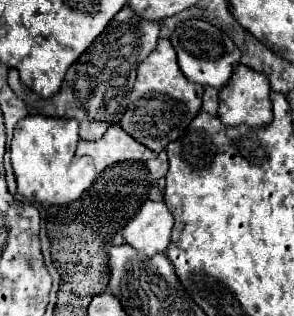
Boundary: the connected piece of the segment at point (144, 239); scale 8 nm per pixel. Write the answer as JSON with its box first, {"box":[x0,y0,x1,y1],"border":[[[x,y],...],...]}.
{"box":[123,202,173,258],"border":[[[145,202],[137,216],[123,228],[125,244],[133,246],[143,258],[165,252],[171,242],[173,214],[165,202]]]}

